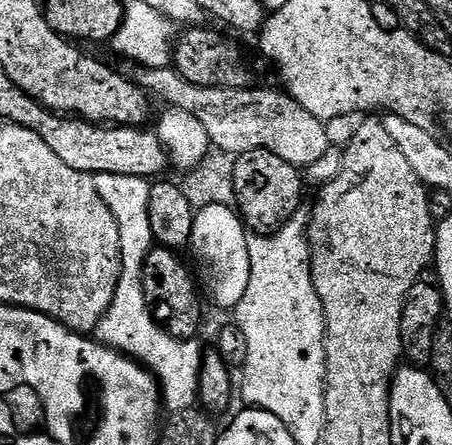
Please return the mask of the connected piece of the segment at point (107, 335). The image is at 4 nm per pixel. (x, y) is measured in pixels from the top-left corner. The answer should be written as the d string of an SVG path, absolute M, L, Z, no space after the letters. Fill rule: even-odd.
M102 173L95 176L98 197L106 201L110 213L114 213L114 221L118 221L118 233L122 241L122 269L118 289L114 293L114 301L110 309L98 321L94 338L97 343L122 351L130 359L136 360L151 371L160 386L162 403L169 412L181 411L197 406L198 377L200 376L200 360L202 347L196 339L175 339L170 337L156 323L152 310L148 308L146 293L142 285L142 269L148 252L154 246L150 229L150 183L142 177L126 177L118 173Z

